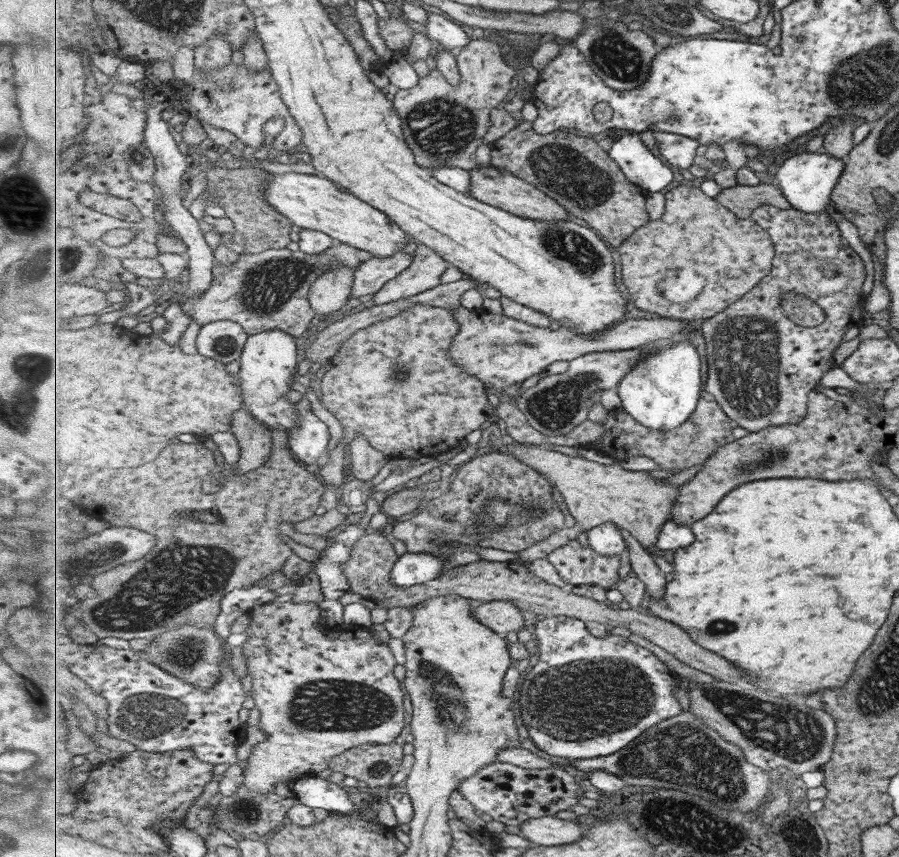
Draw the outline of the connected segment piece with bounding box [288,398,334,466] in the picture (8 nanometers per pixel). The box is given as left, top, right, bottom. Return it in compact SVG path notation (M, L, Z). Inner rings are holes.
M302 398L296 403L302 418L295 422L297 428L288 435L288 444L295 457L302 464L317 464L321 466L329 455L331 444L331 430L329 426L311 412L311 402Z

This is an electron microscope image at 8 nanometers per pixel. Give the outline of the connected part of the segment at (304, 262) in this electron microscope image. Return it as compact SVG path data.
M340 242L321 254L305 254L287 248L244 253L231 266L214 267L214 280L204 294L193 294L189 291L189 282L183 280L179 306L182 313L201 327L211 322L233 321L239 322L251 337L269 330L283 330L302 343L309 324L318 319L309 299L312 285L337 262L357 269L363 263L361 254L367 254L367 250L361 252L355 246Z

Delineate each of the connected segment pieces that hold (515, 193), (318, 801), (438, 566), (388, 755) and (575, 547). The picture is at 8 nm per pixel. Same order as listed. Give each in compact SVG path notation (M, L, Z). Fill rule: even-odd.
M478 164L477 168L473 168L469 172L471 173L469 194L481 202L489 203L491 206L509 211L521 218L531 218L541 220L541 222L545 222L545 220L557 222L557 220L569 220L570 217L573 217L560 202L545 194L539 187L533 186L533 183L511 174L505 168Z
M305 776L292 781L289 791L299 798L300 802L313 809L327 812L359 813L362 808L353 803L348 790L339 784L333 784L319 776Z
M405 553L391 571L391 582L397 586L417 586L435 580L442 572L447 557L426 553Z
M392 742L387 745L360 745L335 756L330 762L332 772L354 777L370 788L391 785L397 772L403 771L403 746Z
M571 539L565 546L557 548L548 556L549 561L557 569L559 576L568 582L570 587L581 585L597 585L612 590L619 582L619 570L623 568L621 554L616 556L602 556L591 546L584 546L579 539Z

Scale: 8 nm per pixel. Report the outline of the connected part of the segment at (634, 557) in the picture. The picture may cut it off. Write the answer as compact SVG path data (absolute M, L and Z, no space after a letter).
M623 529L623 537L627 541L629 550L629 562L636 576L645 581L648 594L656 600L665 598L665 588L667 588L667 574L657 566L654 556L651 555L641 542L635 538L628 530Z

